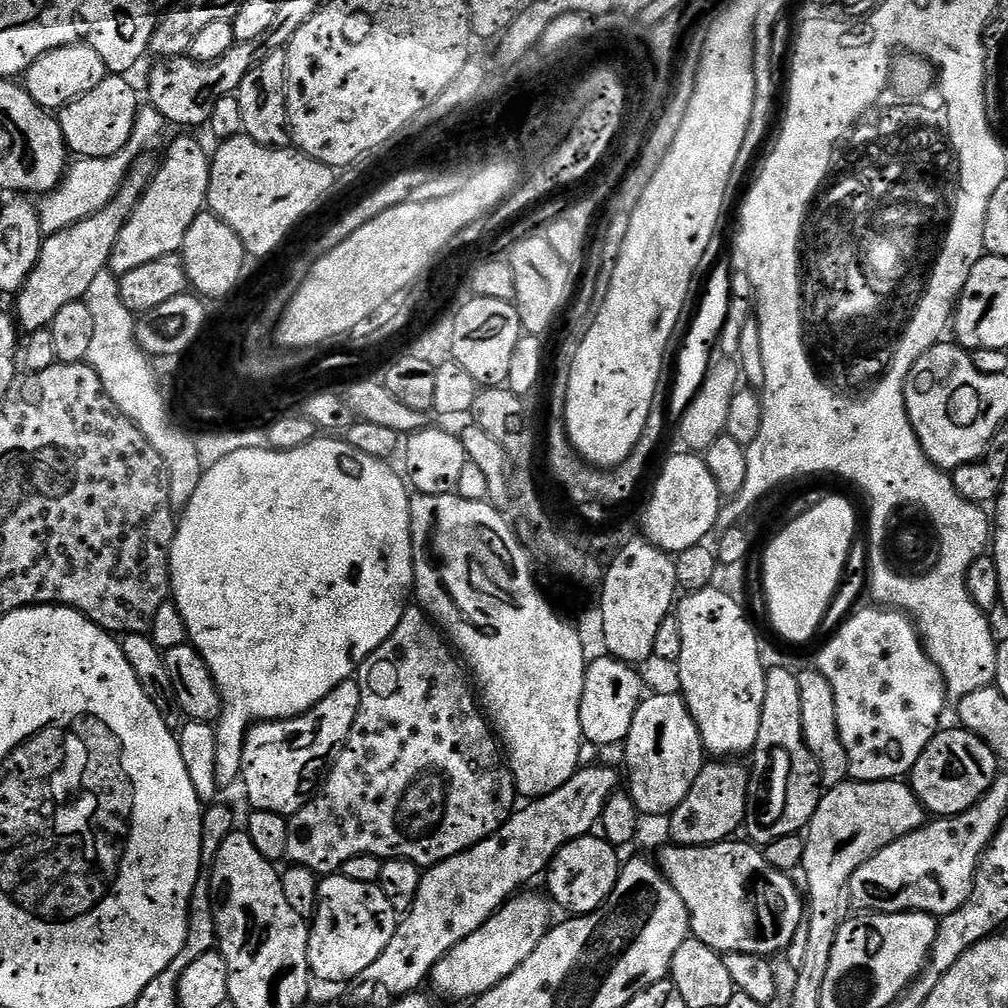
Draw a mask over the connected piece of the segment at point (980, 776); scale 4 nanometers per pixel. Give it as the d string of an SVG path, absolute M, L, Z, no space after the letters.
M959 726L946 728L937 731L910 773L910 783L916 791L916 797L936 818L957 816L973 808L988 793L998 775L996 756L990 746L982 742L982 738Z

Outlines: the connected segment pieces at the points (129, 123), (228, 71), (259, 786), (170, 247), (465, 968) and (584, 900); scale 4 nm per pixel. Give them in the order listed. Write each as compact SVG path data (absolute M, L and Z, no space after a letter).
M109 74L90 94L82 94L82 98L59 109L60 129L69 153L80 158L104 159L118 155L130 142L142 100L136 97L136 88L128 79L124 74Z
M237 42L225 56L209 64L199 64L189 55L157 59L148 76L147 103L155 107L169 125L177 124L180 130L196 130L192 128L207 125L214 106L218 106L218 98L239 93L242 78L258 63L256 48L255 43Z
M355 679L343 680L309 712L289 720L261 720L259 724L253 724L244 740L240 763L240 780L242 785L244 784L244 792L248 795L249 802L252 803L251 807L257 812L273 812L289 818L299 808L305 808L327 777L328 769L340 757L340 751L346 746L346 738L350 738L350 730L354 730L354 718L358 718L359 709L359 683Z
M180 134L180 137L173 142L168 148L168 157L164 160L164 165L156 172L156 177L153 175L149 179L148 186L140 196L140 201L136 203L136 207L133 208L132 213L128 216L128 219L124 221L122 230L118 234L118 238L114 242L114 250L110 254L108 259L108 268L110 269L113 276L119 278L130 274L130 270L136 269L137 266L146 266L146 262L154 262L154 258L162 258L163 256L174 256L177 255L184 247L184 239L186 238L186 232L190 230L190 224L198 218L201 212L205 211L208 202L208 187L210 186L210 174L212 173L212 161L210 159L209 149L204 149L198 141L195 140L195 135L192 134Z
M527 892L507 900L483 926L474 930L474 934L470 934L470 938L458 942L458 946L454 946L450 954L446 954L437 962L430 977L430 984L441 992L441 997L471 1001L498 986L498 982L502 982L510 974L514 974L514 970L518 970L518 966L526 962L526 958L530 958L534 950L538 950L538 942L542 942L550 927L549 901L539 900L534 893Z
M596 834L583 836L562 846L546 869L547 895L553 901L556 899L568 914L583 914L599 908L614 890L620 877L622 860L616 857L616 852L613 845Z

